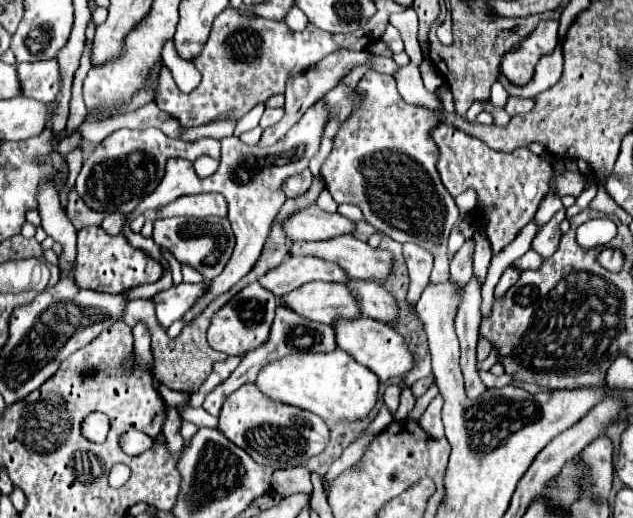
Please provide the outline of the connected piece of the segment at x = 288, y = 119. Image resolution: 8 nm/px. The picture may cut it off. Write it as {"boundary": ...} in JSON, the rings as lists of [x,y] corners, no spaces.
{"boundary":[[[337,51],[337,53],[327,55],[327,59],[323,59],[317,67],[313,67],[313,69],[309,69],[309,71],[305,71],[305,73],[295,75],[295,77],[289,79],[287,91],[285,91],[285,115],[283,115],[283,119],[281,119],[277,125],[273,125],[273,127],[269,127],[269,129],[263,131],[263,137],[261,137],[261,143],[259,143],[258,146],[263,147],[269,145],[284,137],[285,133],[287,133],[287,129],[319,99],[319,95],[323,95],[323,93],[335,89],[335,87],[339,85],[339,81],[341,81],[345,75],[349,75],[349,73],[351,73],[355,67],[359,67],[359,65],[369,65],[371,71],[377,71],[377,73],[387,75],[393,75],[393,73],[399,69],[393,59],[389,59],[389,57],[375,57],[375,55],[371,55],[369,51],[361,51],[361,53]]]}

